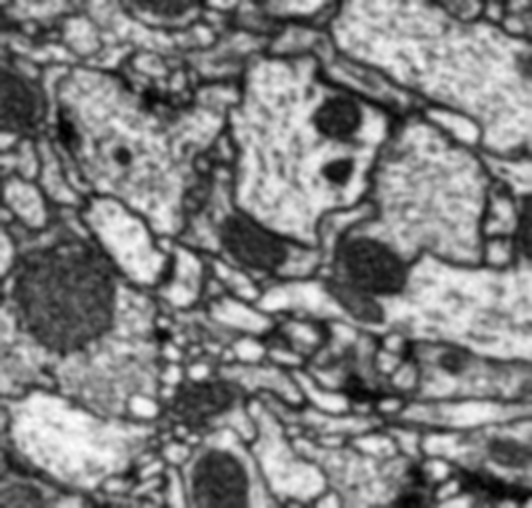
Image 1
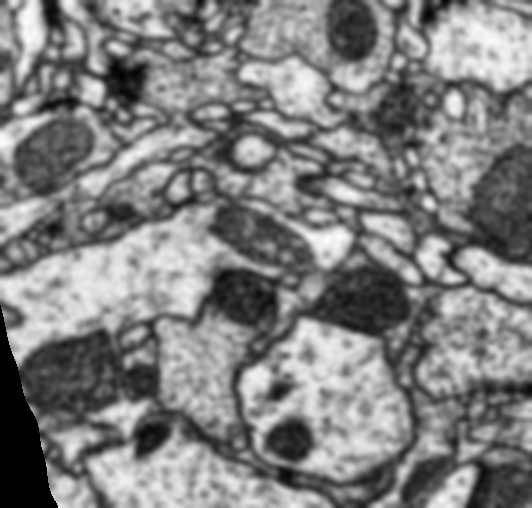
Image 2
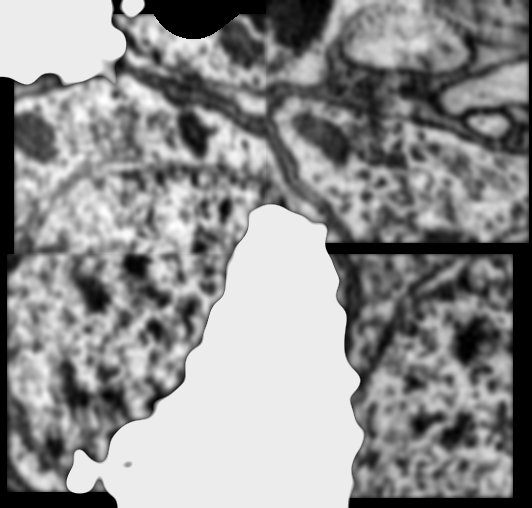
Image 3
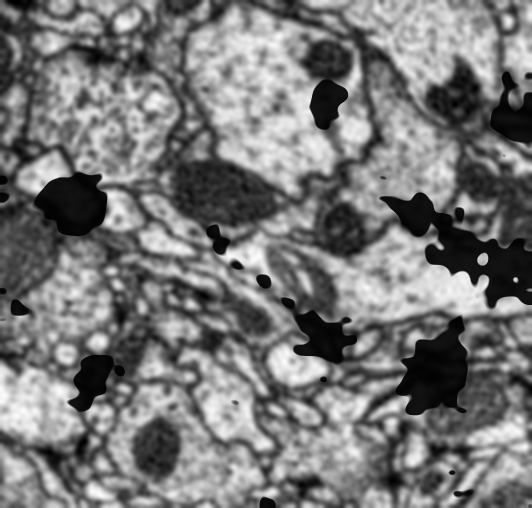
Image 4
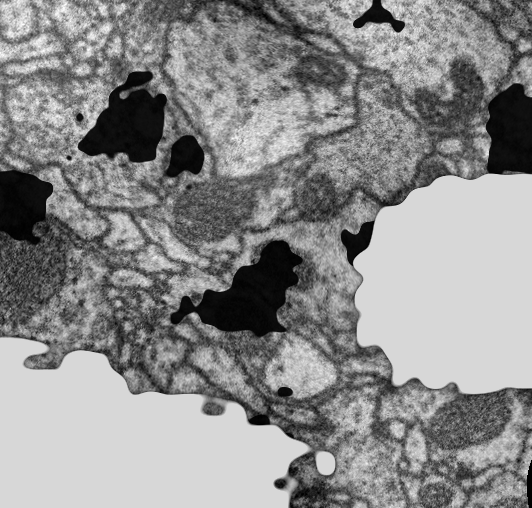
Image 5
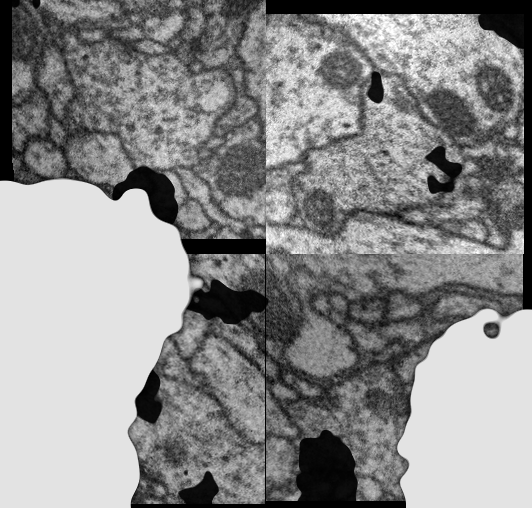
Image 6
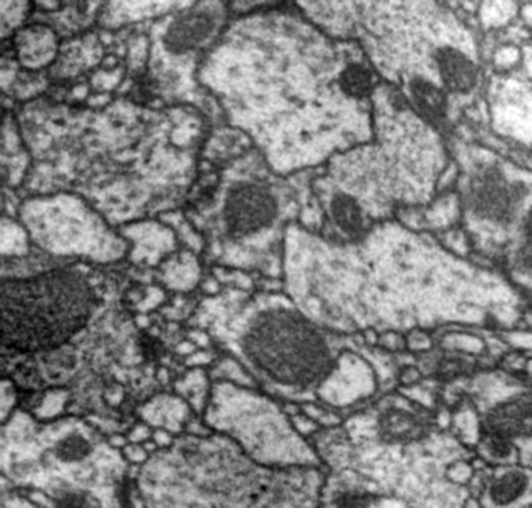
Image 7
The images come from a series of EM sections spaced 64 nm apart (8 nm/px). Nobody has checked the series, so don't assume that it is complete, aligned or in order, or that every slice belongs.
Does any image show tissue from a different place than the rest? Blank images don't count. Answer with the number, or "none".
3

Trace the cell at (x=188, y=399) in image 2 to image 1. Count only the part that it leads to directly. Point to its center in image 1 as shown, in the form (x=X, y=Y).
(x=432, y=186)

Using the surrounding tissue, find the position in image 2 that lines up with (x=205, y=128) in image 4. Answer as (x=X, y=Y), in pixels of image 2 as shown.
(x=390, y=362)

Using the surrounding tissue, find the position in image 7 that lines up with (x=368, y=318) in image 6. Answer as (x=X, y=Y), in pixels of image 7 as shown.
(x=390, y=353)

